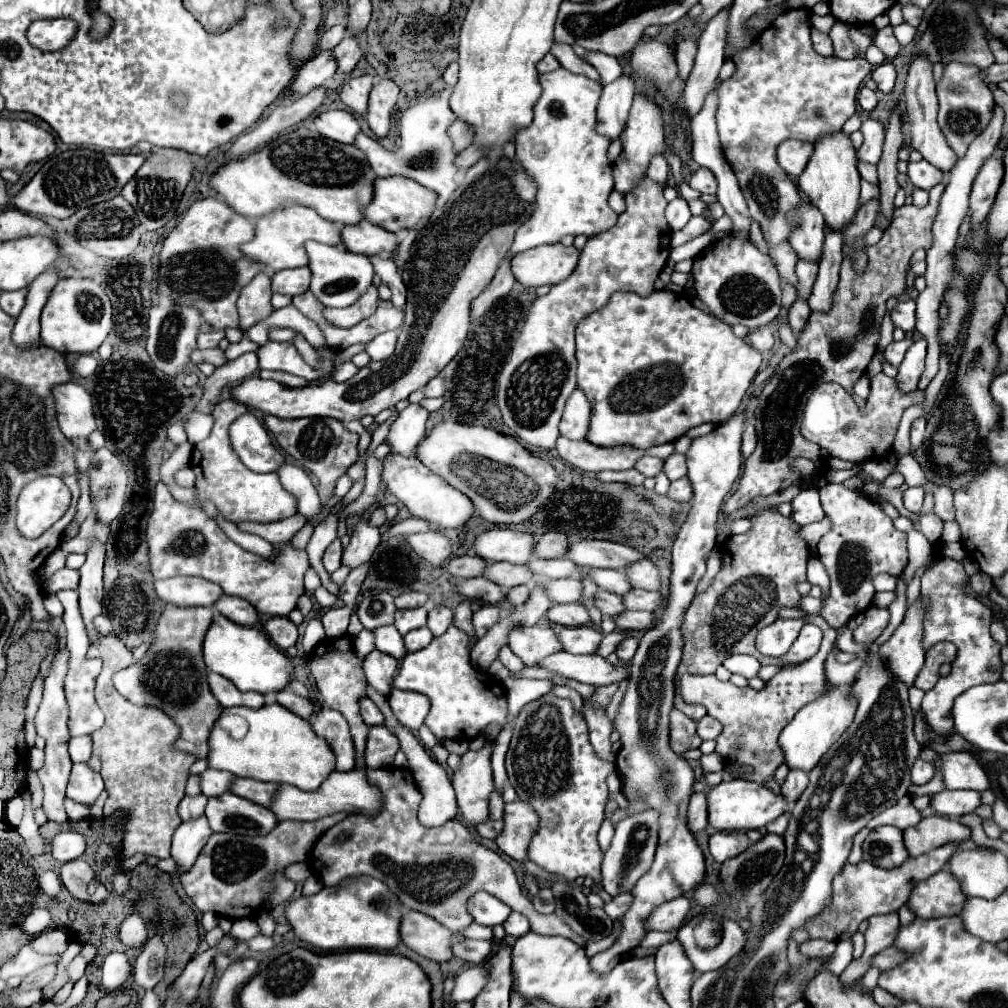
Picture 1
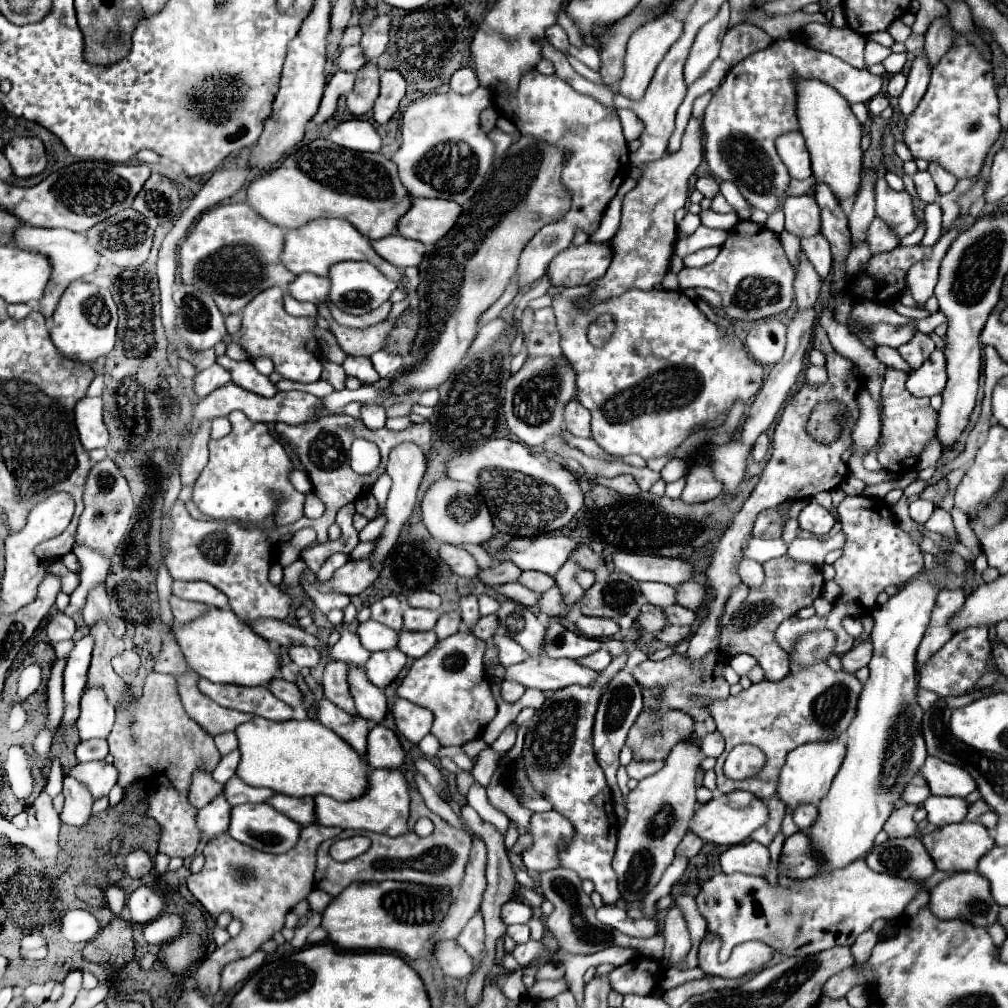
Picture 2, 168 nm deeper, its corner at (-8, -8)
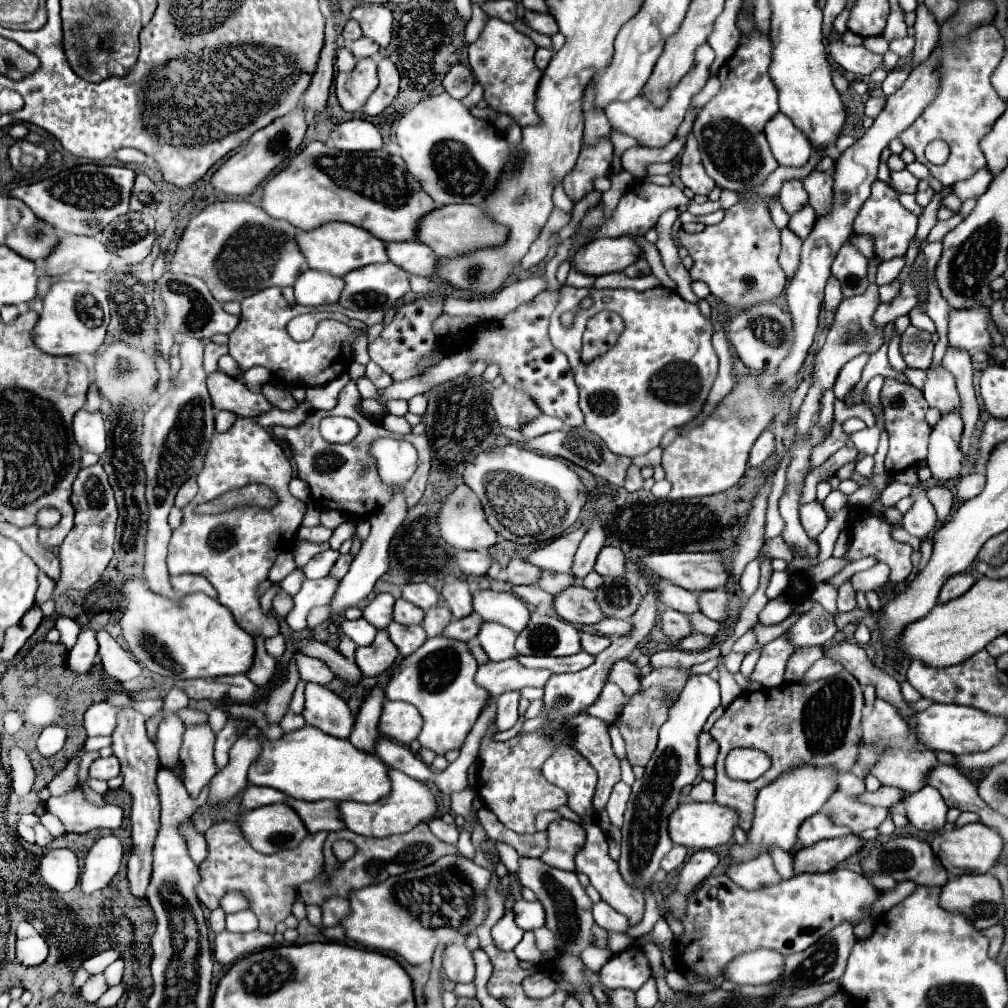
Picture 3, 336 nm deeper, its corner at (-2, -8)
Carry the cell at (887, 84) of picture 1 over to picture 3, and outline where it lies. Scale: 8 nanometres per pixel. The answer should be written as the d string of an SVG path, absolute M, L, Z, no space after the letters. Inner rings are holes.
M893 69L889 75L887 75L887 79L883 81L883 93L889 97L889 95L893 95L903 83L905 83L905 79L907 79L907 71L903 71L903 69Z

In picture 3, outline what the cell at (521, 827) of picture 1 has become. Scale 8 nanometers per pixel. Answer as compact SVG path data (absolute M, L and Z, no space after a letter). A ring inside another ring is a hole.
M559 819L549 825L547 833L549 849L541 855L541 861L563 871L575 871L575 855L585 843L583 827L569 819Z

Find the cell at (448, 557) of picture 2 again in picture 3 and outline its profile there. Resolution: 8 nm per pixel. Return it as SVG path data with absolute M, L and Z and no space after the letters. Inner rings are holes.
M457 551L455 559L465 575L477 575L477 577L483 577L493 563L489 551Z

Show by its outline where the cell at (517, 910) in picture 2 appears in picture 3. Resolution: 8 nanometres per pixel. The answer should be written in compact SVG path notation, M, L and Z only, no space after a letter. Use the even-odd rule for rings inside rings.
M519 899L519 901L515 901L513 911L515 911L515 923L523 931L533 931L533 929L539 929L545 925L545 911L539 901Z

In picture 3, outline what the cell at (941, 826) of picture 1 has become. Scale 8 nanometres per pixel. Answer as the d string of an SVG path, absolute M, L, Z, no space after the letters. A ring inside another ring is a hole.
M969 823L961 829L951 829L945 833L939 833L931 841L931 849L941 859L943 867L951 875L963 875L963 873L987 873L999 859L1003 851L1003 839L995 829L989 829L983 823Z

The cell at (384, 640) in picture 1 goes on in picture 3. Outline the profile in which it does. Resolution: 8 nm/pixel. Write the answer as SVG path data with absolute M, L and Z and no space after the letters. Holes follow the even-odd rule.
M361 617L361 619L355 619L355 621L343 619L343 623L339 625L339 629L341 629L347 637L351 637L351 641L353 641L357 647L373 643L375 633L377 633L377 629L371 627L371 623L367 623L363 617Z

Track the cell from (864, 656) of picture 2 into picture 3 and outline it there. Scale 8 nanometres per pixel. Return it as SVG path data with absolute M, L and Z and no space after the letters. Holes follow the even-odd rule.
M819 659L819 661L815 661L813 665L811 665L811 669L801 677L801 685L811 685L811 683L815 683L815 681L819 681L819 679L825 679L825 677L831 677L831 675L835 675L835 673L839 673L839 671L843 671L843 667L841 667L841 663L837 663L837 661L831 661L831 659Z

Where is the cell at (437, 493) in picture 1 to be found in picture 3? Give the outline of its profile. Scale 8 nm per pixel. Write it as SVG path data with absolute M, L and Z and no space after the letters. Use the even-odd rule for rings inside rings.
M459 485L445 501L443 501L443 507L439 511L439 519L437 519L437 525L439 525L439 533L441 537L457 547L457 549L489 549L493 545L499 543L499 535L495 533L495 529L489 527L487 523L487 517L483 513L483 507L481 507L481 501L479 497L467 487L467 485Z

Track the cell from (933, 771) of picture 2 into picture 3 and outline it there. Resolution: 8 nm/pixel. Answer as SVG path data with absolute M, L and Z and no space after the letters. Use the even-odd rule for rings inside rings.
M877 697L873 711L863 717L861 727L863 727L861 741L865 745L885 747L885 751L879 757L879 763L875 763L875 767L871 767L869 773L875 775L881 781L881 785L899 787L909 793L919 791L925 785L925 775L937 765L937 759L931 751L923 751L923 747L917 747L917 741L907 733L907 723L899 715L899 711L891 703Z

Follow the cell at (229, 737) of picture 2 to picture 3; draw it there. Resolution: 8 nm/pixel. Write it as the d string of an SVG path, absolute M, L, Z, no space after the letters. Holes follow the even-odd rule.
M213 707L209 711L209 725L211 725L211 729L215 733L223 729L223 725L225 725L227 719L229 719L229 715L227 715L227 711L223 711L223 707Z

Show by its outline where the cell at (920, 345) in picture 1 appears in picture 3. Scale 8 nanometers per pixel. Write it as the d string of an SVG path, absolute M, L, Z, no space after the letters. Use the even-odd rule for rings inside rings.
M943 367L927 369L927 381L923 389L923 397L927 399L929 407L941 411L941 415L951 413L961 407L961 399L955 387L955 379Z

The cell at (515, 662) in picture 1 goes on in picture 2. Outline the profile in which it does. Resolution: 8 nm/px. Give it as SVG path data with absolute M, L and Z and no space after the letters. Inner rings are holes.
M495 635L493 643L499 649L499 661L501 661L503 667L511 667L511 665L521 663L521 661L525 661L529 657L525 653L525 649L519 643L515 643L513 639L509 639L507 635Z

